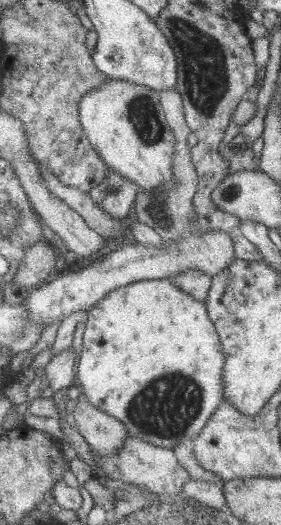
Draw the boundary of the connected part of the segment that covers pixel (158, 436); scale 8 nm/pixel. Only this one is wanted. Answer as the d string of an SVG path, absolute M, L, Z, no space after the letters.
M169 279L144 280L128 284L124 287L118 287L109 293L101 302L97 303L93 309L87 312L86 331L84 332L84 343L78 360L78 378L77 385L80 385L85 396L95 405L95 408L119 418L128 428L128 432L135 438L141 438L145 442L151 442L157 446L173 447L177 444L191 443L200 435L201 430L207 426L209 418L215 414L221 400L225 396L225 380L223 380L223 371L226 363L226 356L221 345L220 334L216 330L216 324L213 324L209 316L208 305L205 301L193 298L185 290L181 290L177 284L173 284Z

